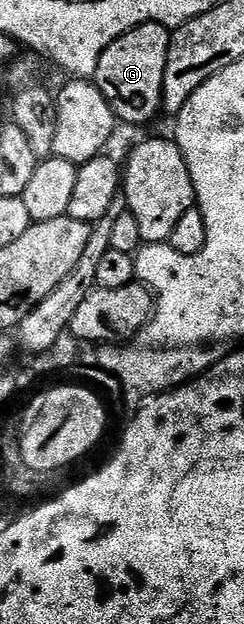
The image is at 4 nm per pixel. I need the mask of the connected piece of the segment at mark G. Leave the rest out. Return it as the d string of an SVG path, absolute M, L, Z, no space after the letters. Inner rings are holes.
M147 22L118 36L118 40L111 42L102 52L94 81L121 123L144 126L156 113L161 113L164 101L162 84L171 39L169 27Z

